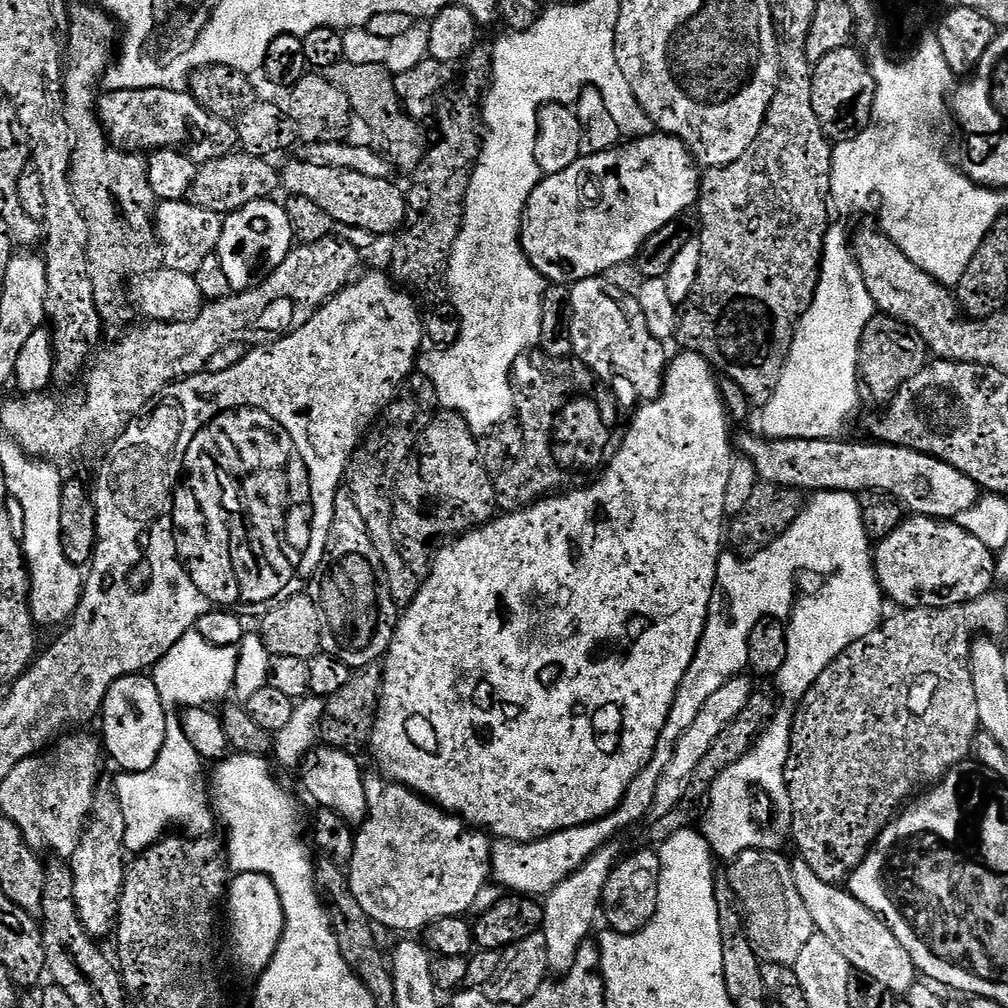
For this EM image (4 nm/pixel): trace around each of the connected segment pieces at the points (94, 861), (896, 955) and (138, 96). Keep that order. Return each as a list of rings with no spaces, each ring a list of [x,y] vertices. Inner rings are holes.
[[[101,783],[96,790],[96,801],[92,807],[92,818],[88,822],[78,850],[70,858],[74,886],[72,897],[76,903],[76,913],[80,915],[84,929],[95,939],[113,933],[120,915],[120,893],[124,890],[126,860],[126,819],[115,787],[111,783]]]
[[[801,858],[793,861],[792,873],[798,894],[816,924],[817,933],[829,938],[855,971],[872,976],[895,995],[905,995],[915,984],[918,973],[905,948],[885,926],[884,920],[877,918],[868,907],[862,906],[847,889],[820,880]]]
[[[165,88],[105,91],[98,100],[98,119],[111,144],[124,152],[151,154],[162,148],[186,149],[186,155],[196,161],[197,165],[202,165],[214,158],[228,156],[238,144],[235,127],[229,121],[210,114],[187,91],[175,92]]]

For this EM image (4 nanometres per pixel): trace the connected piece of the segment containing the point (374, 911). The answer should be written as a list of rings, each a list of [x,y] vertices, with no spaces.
[[[375,775],[364,778],[368,815],[355,833],[352,860],[346,867],[349,888],[358,905],[373,925],[406,932],[402,934],[419,933],[436,920],[471,913],[478,890],[489,883],[492,875],[493,841],[483,831],[473,830],[459,816],[411,792],[405,784],[395,784],[383,775]]]

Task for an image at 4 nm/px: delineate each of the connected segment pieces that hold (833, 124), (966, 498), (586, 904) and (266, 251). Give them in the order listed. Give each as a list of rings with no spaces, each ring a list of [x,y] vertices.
[[[845,46],[826,54],[812,69],[813,110],[821,129],[832,142],[850,140],[872,120],[875,82],[863,55]]]
[[[744,432],[740,437],[737,435],[734,444],[742,456],[754,464],[757,477],[766,484],[795,488],[805,493],[808,491],[808,494],[885,492],[899,500],[909,513],[950,521],[955,521],[958,514],[970,510],[970,506],[980,501],[982,495],[980,485],[966,474],[924,452],[895,448],[893,444],[879,442],[859,444],[856,440],[845,438],[769,440],[753,432]]]
[[[617,841],[602,845],[578,871],[563,879],[545,897],[541,931],[546,938],[546,958],[553,973],[568,972],[578,950],[591,937],[588,935],[592,932],[596,916],[599,917],[606,882],[622,856],[618,845]]]
[[[271,199],[250,202],[250,206],[242,206],[242,210],[229,212],[223,217],[224,229],[215,254],[221,260],[223,273],[233,293],[256,287],[265,276],[282,266],[294,247],[287,207],[283,203],[272,203],[276,202]]]

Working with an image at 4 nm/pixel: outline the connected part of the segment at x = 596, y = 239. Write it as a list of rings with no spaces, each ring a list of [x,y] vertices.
[[[653,134],[639,138],[629,139],[627,142],[620,142],[608,151],[580,155],[572,166],[567,166],[561,173],[545,175],[539,186],[528,196],[528,205],[524,208],[524,218],[522,221],[522,245],[529,262],[544,276],[544,279],[556,286],[571,286],[580,280],[585,280],[591,276],[604,276],[611,268],[616,268],[619,264],[624,264],[627,260],[635,261],[640,255],[640,247],[662,226],[666,226],[672,220],[681,219],[688,207],[697,203],[700,195],[700,181],[702,179],[701,169],[696,163],[695,156],[689,152],[687,146],[676,136],[667,134]]]

